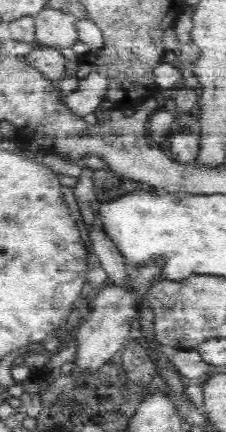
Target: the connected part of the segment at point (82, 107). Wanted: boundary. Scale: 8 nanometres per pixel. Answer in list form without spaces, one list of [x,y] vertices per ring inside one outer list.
[[[97,72],[87,74],[79,80],[75,91],[65,97],[65,103],[81,118],[98,110],[101,101],[104,100],[108,87],[108,78]]]

